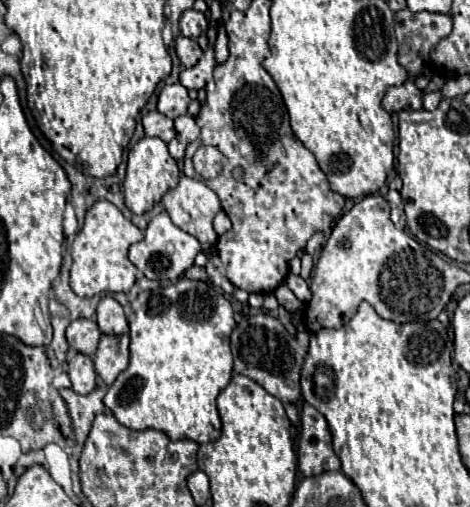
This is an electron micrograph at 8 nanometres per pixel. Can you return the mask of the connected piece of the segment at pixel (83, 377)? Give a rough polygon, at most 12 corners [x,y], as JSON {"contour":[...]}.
{"contour":[[89,355],[69,361],[73,391],[87,395],[97,387],[97,373]]}

